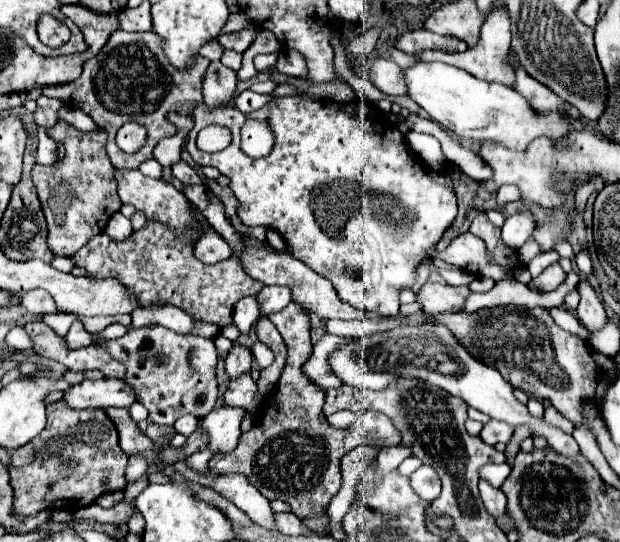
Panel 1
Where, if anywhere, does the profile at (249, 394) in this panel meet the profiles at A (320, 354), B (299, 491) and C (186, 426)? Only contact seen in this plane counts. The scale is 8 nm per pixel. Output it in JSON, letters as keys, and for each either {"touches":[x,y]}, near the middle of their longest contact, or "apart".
{"A":"apart","B":{"touches":[261,406]},"C":"apart"}

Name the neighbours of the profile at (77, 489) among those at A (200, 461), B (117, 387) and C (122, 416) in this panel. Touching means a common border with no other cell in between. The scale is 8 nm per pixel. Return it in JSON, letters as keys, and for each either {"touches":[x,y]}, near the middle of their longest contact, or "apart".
{"A":"apart","B":{"touches":[79,409]},"C":{"touches":[116,431]}}

